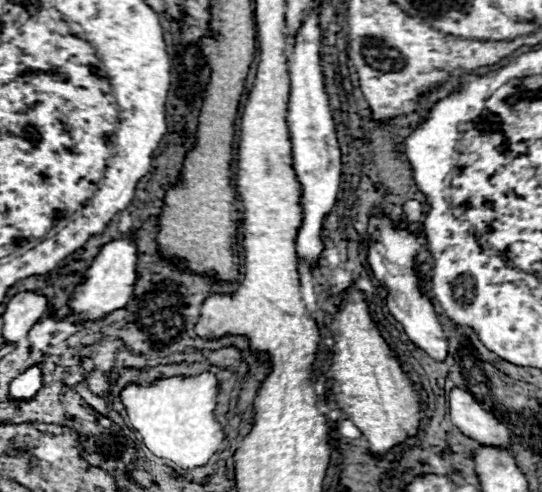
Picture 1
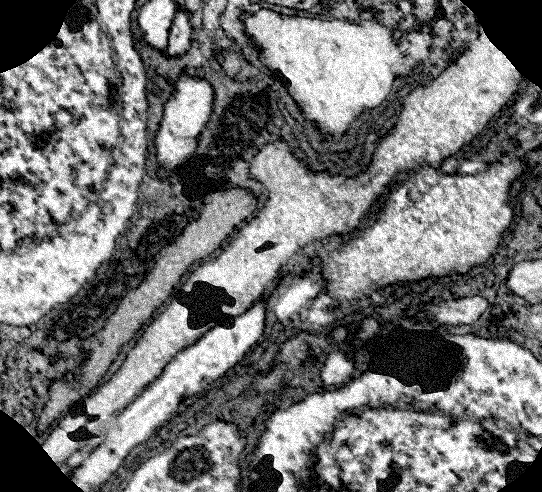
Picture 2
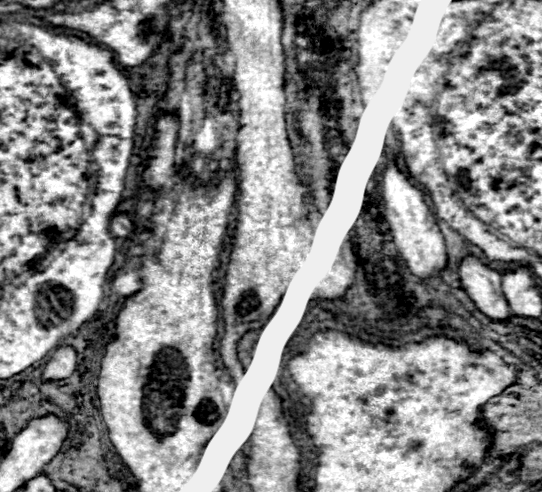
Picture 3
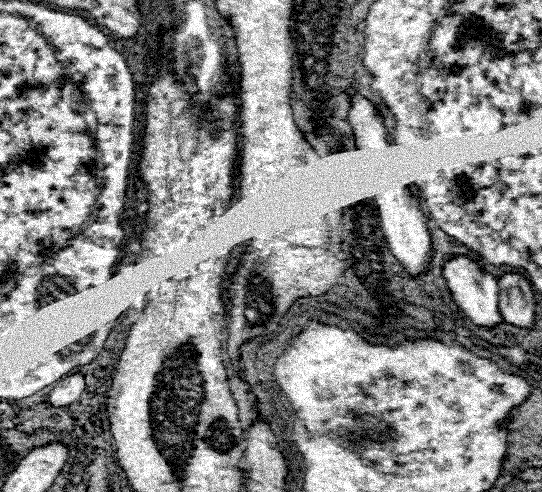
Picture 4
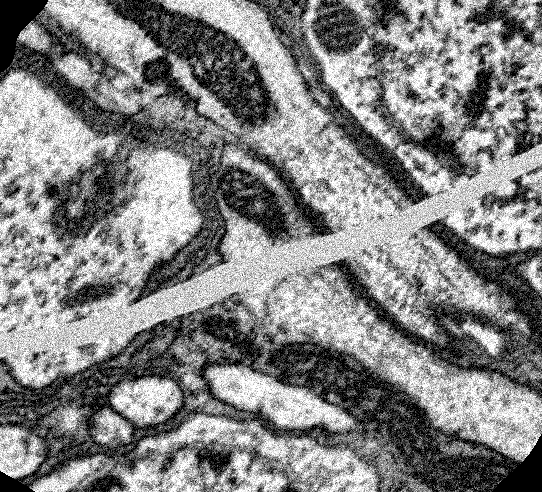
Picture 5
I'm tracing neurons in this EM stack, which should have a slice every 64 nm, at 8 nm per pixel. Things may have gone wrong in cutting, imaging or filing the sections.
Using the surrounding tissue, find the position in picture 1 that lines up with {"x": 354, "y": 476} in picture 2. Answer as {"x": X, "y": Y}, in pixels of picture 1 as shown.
{"x": 497, "y": 158}

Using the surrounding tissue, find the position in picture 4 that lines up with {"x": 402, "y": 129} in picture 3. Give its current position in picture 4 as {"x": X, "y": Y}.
{"x": 383, "y": 105}

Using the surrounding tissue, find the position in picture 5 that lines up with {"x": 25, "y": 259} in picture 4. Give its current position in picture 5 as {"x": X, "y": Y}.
{"x": 393, "y": 30}

